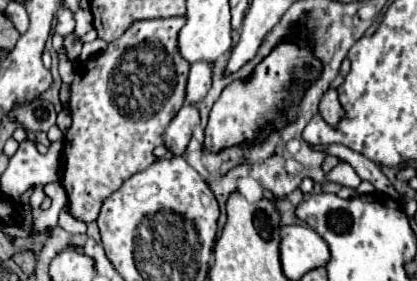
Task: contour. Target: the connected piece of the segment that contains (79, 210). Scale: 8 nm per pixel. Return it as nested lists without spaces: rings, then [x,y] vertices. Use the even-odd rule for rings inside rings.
[[[185,17],[137,21],[125,31],[123,37],[109,43],[109,47],[99,57],[89,59],[87,63],[81,63],[77,67],[69,101],[73,125],[65,135],[61,177],[61,183],[69,195],[69,213],[73,217],[81,217],[81,221],[85,223],[95,221],[103,199],[117,191],[125,179],[147,169],[155,161],[153,149],[157,145],[163,145],[163,131],[185,103],[185,81],[189,77],[191,65],[181,57],[181,53],[177,53],[177,33],[183,25]],[[147,41],[153,43],[153,47],[161,45],[167,55],[153,57],[153,63],[149,65]]]

